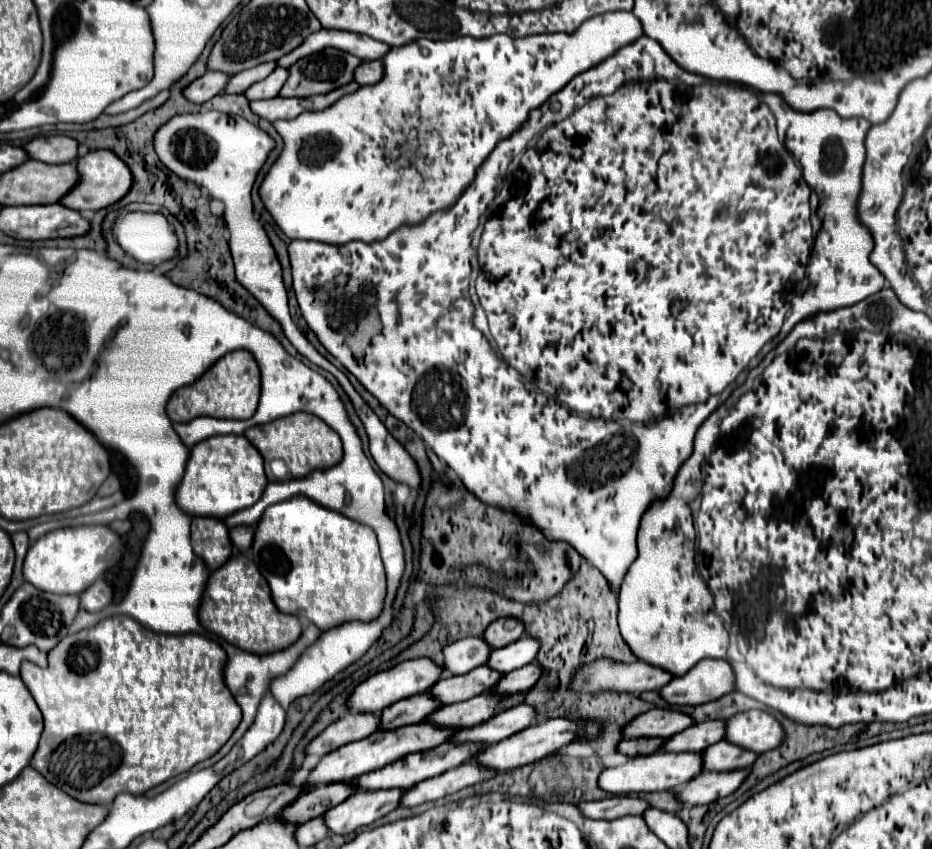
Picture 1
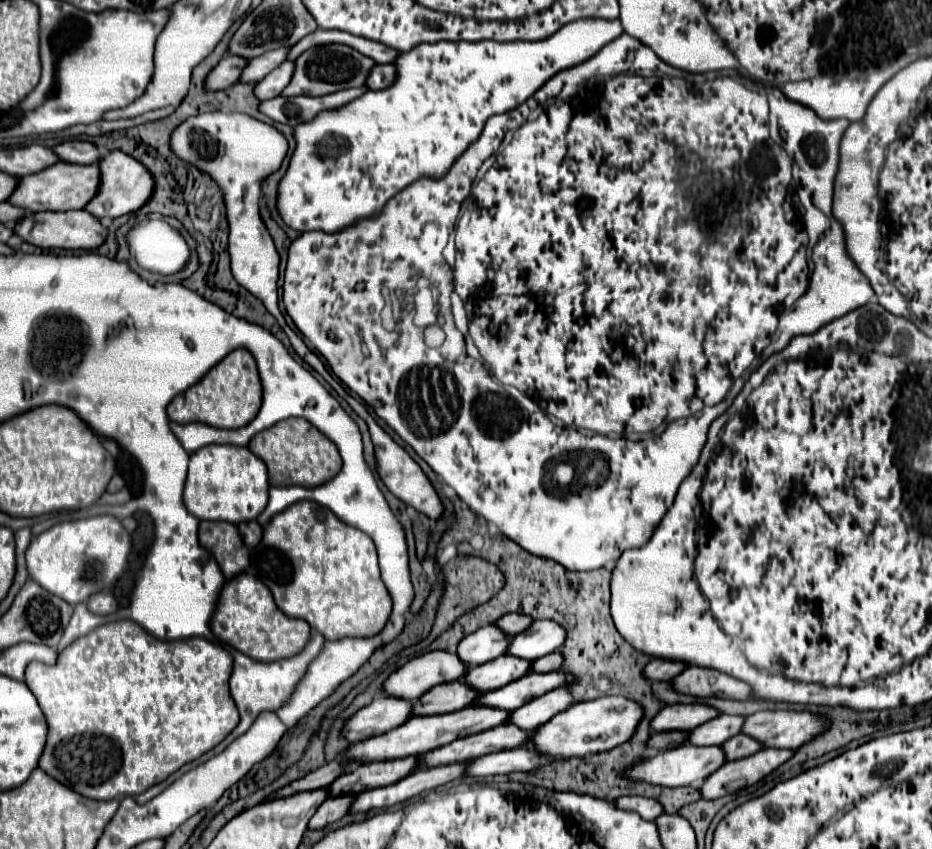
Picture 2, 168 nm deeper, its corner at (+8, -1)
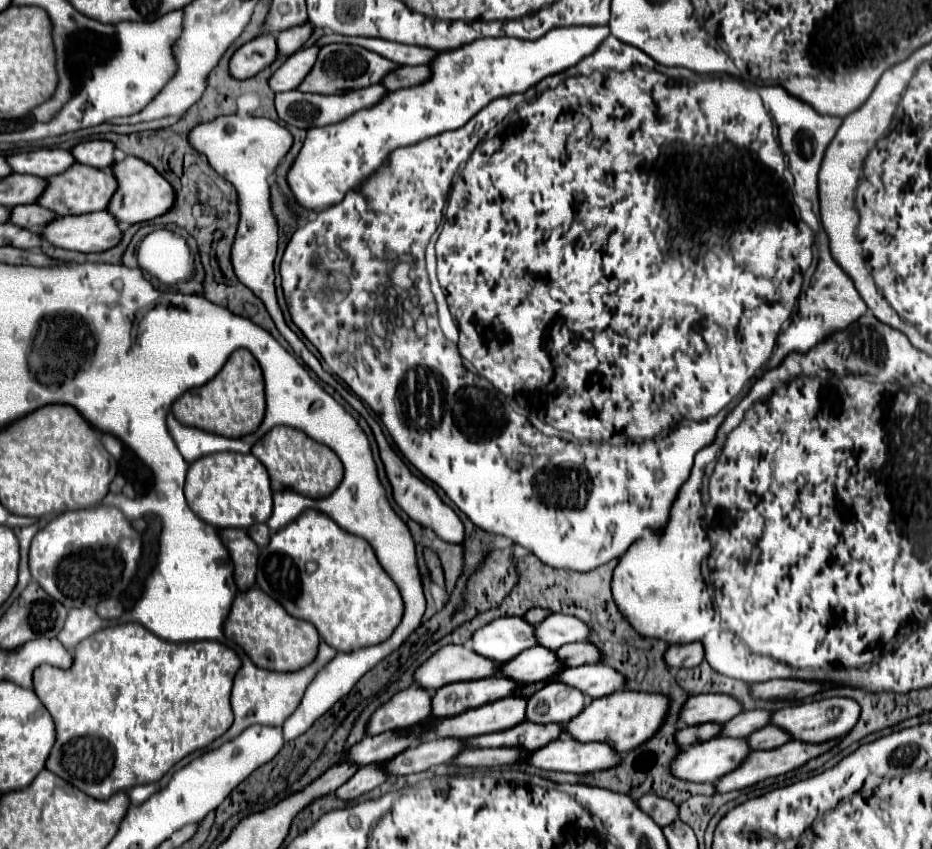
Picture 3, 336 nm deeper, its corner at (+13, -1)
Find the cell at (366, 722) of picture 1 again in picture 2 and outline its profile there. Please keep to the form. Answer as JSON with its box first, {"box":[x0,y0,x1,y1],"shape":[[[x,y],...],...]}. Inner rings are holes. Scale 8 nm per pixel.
{"box":[342,694,412,742],"shape":[[[380,694],[372,700],[372,704],[358,710],[344,726],[342,736],[350,742],[362,742],[364,738],[372,738],[384,734],[396,726],[402,726],[412,714],[412,702],[402,698],[394,698],[388,694]]]}

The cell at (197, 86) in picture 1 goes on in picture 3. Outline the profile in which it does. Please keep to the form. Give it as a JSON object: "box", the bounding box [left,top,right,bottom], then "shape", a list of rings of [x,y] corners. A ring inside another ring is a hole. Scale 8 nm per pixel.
{"box":[229,36,277,80],"shape":[[[259,36],[251,42],[243,44],[229,62],[229,76],[237,80],[245,80],[249,76],[255,76],[259,70],[263,70],[267,64],[271,64],[277,58],[277,46],[273,36]]]}

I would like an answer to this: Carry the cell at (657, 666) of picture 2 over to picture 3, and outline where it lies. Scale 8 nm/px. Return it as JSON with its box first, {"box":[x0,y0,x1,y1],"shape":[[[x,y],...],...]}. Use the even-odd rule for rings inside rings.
{"box":[665,642,703,670],"shape":[[[699,642],[683,644],[683,646],[669,646],[665,652],[665,664],[671,670],[679,668],[695,668],[703,660],[703,646]]]}

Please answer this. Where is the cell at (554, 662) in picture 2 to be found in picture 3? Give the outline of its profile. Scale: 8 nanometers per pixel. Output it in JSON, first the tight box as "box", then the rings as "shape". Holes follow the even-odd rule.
{"box":[557,642,599,668],"shape":[[[577,642],[577,644],[565,644],[557,652],[557,660],[567,668],[581,666],[581,664],[593,664],[599,662],[599,650],[593,648],[589,642]]]}

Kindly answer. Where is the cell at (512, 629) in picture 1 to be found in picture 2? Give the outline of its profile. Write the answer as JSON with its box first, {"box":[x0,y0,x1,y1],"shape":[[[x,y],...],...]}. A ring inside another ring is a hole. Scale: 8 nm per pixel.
{"box":[496,614,534,636],"shape":[[[506,614],[502,620],[496,622],[496,626],[502,626],[504,632],[510,632],[510,636],[516,636],[520,632],[524,632],[534,620],[526,614]]]}

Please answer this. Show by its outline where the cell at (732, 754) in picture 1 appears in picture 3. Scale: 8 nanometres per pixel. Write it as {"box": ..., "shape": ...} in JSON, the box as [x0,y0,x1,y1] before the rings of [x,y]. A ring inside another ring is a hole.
{"box":[745,726,789,750],"shape":[[[765,726],[765,728],[749,734],[745,740],[751,750],[773,750],[773,748],[789,742],[789,736],[783,730],[777,730],[773,726]]]}

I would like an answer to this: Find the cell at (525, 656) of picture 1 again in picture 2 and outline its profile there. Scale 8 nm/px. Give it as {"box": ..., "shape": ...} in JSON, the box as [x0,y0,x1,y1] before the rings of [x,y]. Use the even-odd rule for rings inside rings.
{"box":[508,620,566,660],"shape":[[[536,620],[530,628],[514,636],[508,654],[534,660],[556,652],[564,640],[566,640],[566,630],[562,630],[558,622]]]}

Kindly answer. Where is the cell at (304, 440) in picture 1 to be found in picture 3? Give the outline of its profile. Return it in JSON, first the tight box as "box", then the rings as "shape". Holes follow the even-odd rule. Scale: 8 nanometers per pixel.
{"box":[251,426,343,498],"shape":[[[275,426],[273,430],[269,430],[261,440],[253,444],[251,454],[267,468],[273,492],[293,490],[309,498],[321,498],[331,494],[343,478],[343,464],[339,456],[325,444],[315,442],[307,434],[291,426]]]}

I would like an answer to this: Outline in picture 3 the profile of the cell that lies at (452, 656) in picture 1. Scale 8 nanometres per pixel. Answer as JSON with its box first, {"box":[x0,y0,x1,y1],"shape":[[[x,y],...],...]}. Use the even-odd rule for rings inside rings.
{"box":[473,616,535,664],"shape":[[[517,616],[497,618],[473,634],[473,650],[499,664],[531,646],[535,646],[533,626]]]}

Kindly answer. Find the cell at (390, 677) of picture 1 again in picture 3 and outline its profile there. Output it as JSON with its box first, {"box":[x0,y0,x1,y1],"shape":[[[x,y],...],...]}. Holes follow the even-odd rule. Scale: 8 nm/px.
{"box":[413,646,497,692],"shape":[[[443,646],[415,670],[413,682],[433,692],[445,684],[493,676],[497,670],[497,662],[489,662],[465,646]]]}

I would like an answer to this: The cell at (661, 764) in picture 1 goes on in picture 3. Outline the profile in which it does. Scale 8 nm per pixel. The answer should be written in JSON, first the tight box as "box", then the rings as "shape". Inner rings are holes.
{"box":[669,738,749,782],"shape":[[[711,738],[683,748],[669,770],[675,778],[687,782],[717,782],[727,770],[735,770],[749,752],[745,738]]]}

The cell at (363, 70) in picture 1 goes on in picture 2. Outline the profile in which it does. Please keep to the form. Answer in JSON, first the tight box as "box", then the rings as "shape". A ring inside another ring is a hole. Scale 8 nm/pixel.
{"box":[366,64,396,90],"shape":[[[378,64],[370,72],[366,86],[370,90],[384,90],[384,88],[392,86],[394,80],[396,80],[396,66],[394,64]]]}

